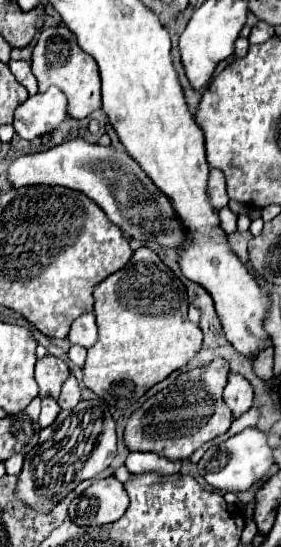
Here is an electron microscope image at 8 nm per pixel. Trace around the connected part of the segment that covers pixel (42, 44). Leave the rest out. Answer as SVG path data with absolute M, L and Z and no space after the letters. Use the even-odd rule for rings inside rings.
M62 24L56 28L44 28L40 32L40 38L32 54L32 72L38 80L40 92L48 90L50 86L58 86L68 96L68 116L70 118L76 118L76 120L88 118L94 110L102 106L100 74L98 74L96 60L80 50L72 32Z

